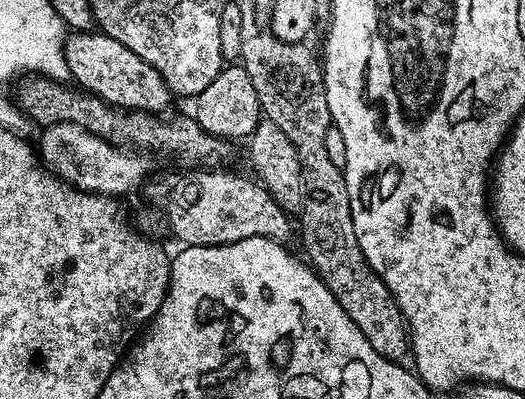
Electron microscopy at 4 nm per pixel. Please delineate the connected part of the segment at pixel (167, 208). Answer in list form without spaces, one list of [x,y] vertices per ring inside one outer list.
[[[191,167],[188,173],[159,173],[148,176],[141,186],[141,193],[147,196],[151,205],[156,205],[163,212],[169,228],[183,245],[209,247],[210,245],[228,245],[250,237],[268,237],[274,241],[286,242],[286,237],[293,229],[292,218],[281,206],[267,194],[266,189],[254,180],[246,181],[233,173],[222,173],[222,168]]]

